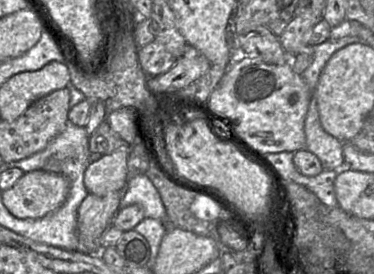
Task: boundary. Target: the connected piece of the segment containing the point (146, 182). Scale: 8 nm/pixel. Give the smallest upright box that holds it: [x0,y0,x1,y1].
[119,174,167,222]

